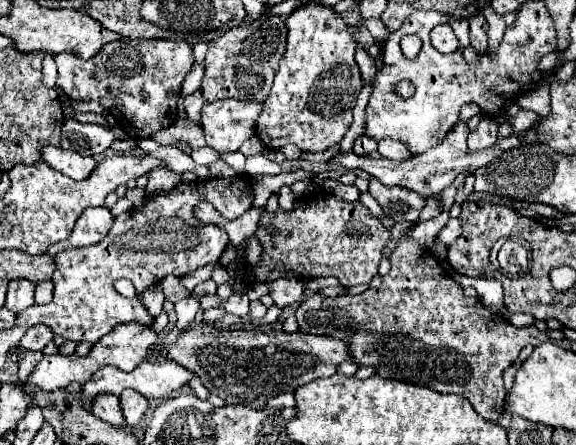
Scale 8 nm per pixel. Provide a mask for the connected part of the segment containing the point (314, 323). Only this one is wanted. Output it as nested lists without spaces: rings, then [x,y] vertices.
[[[402,236],[402,240],[398,242],[398,246],[394,248],[394,254],[392,254],[392,268],[390,272],[382,278],[382,284],[380,288],[368,288],[366,292],[358,294],[358,296],[336,296],[336,298],[326,298],[326,296],[320,296],[320,294],[314,294],[310,298],[306,298],[298,310],[294,312],[296,320],[298,320],[298,326],[302,332],[310,332],[310,334],[320,334],[320,336],[330,336],[330,338],[338,338],[338,340],[346,340],[346,344],[350,344],[350,360],[354,360],[358,366],[372,366],[376,370],[376,374],[380,378],[390,378],[390,380],[400,380],[400,382],[408,382],[408,384],[416,384],[416,386],[426,386],[426,388],[432,388],[440,394],[460,394],[464,396],[466,400],[470,400],[472,408],[488,422],[496,422],[502,412],[504,412],[504,398],[506,398],[506,388],[504,388],[504,382],[502,382],[502,372],[518,358],[520,350],[526,346],[526,344],[532,344],[532,346],[538,346],[542,342],[548,342],[550,338],[546,336],[546,332],[540,332],[536,326],[526,326],[526,328],[514,328],[508,320],[504,320],[500,314],[496,312],[490,312],[488,308],[482,306],[482,302],[478,298],[466,298],[464,292],[462,292],[462,286],[452,280],[452,276],[430,256],[430,252],[422,246],[418,246],[416,242],[408,240],[406,236]]]

